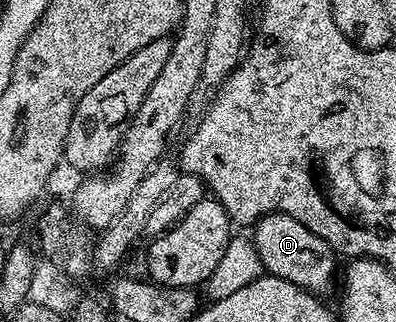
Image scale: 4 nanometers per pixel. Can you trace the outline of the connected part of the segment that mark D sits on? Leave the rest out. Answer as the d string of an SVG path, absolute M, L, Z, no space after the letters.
M270 212L256 221L253 231L251 241L268 275L293 282L298 288L318 296L326 296L332 290L334 282L336 285L339 266L335 264L335 250L291 215Z

